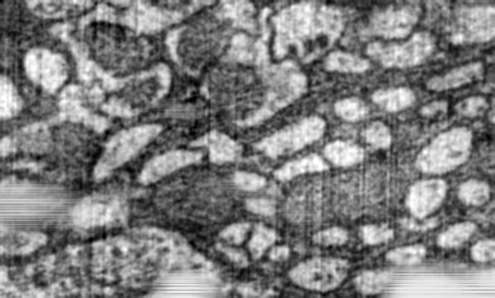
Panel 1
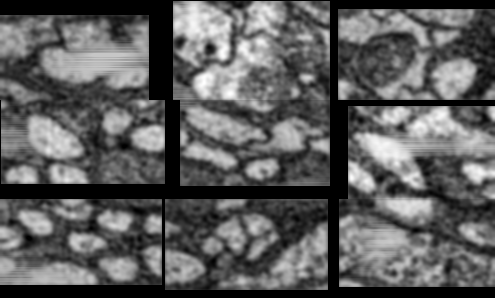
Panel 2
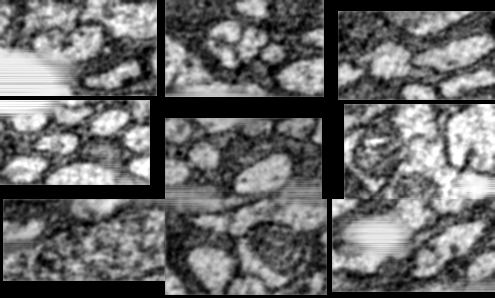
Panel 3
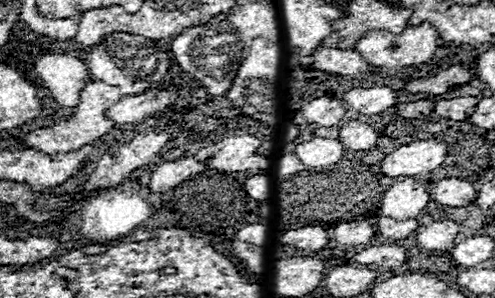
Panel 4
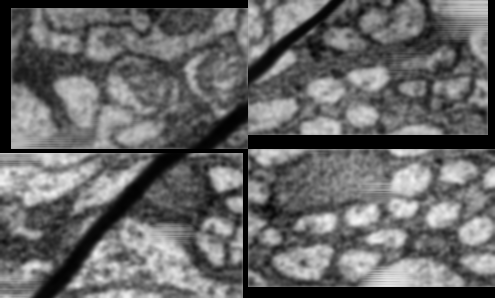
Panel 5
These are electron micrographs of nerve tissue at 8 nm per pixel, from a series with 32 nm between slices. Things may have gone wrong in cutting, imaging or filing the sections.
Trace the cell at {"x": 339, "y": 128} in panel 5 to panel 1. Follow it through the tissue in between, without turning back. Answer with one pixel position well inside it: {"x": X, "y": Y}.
{"x": 344, "y": 153}

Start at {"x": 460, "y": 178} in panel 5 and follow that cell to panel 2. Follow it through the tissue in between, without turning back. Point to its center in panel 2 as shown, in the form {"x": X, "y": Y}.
{"x": 20, "y": 178}

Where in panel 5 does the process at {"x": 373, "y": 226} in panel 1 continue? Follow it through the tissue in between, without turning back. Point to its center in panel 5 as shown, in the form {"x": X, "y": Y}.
{"x": 359, "y": 215}

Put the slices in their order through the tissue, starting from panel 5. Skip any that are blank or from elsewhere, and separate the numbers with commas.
5, 4, 3, 2, 1

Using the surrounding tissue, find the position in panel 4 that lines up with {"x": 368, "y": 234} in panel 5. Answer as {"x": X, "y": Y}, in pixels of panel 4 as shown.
{"x": 359, "y": 253}

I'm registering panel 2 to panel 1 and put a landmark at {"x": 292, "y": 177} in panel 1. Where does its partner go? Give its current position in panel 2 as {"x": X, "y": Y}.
{"x": 217, "y": 163}

